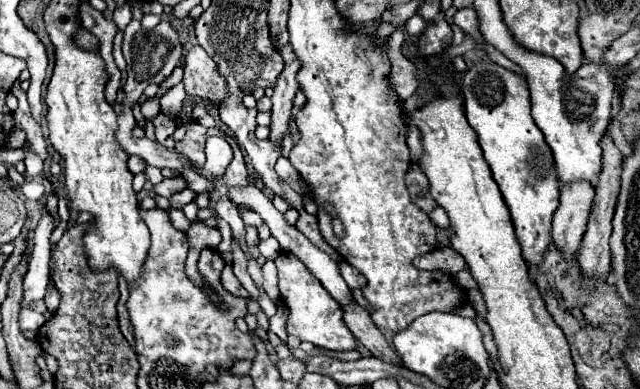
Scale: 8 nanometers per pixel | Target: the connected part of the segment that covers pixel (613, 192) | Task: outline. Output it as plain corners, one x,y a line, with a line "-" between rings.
609,129
603,135
601,147
603,147
603,167
601,167
601,173
599,173
599,181
595,185
595,199
593,199
587,231
585,231
585,237
583,237
583,243
581,243
581,251
579,251
581,271
587,277
599,277
599,279
603,279
607,275
609,263
611,263
611,251
609,251
611,217
615,213
615,201
619,197
619,177
621,177
621,165
623,165
621,151
615,147
615,143
613,143
613,139
609,135

